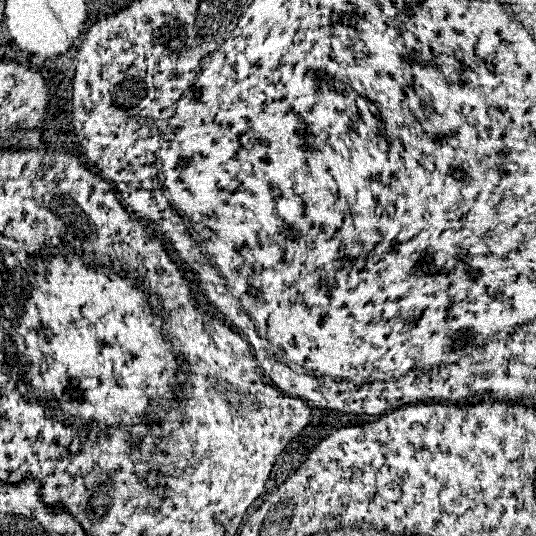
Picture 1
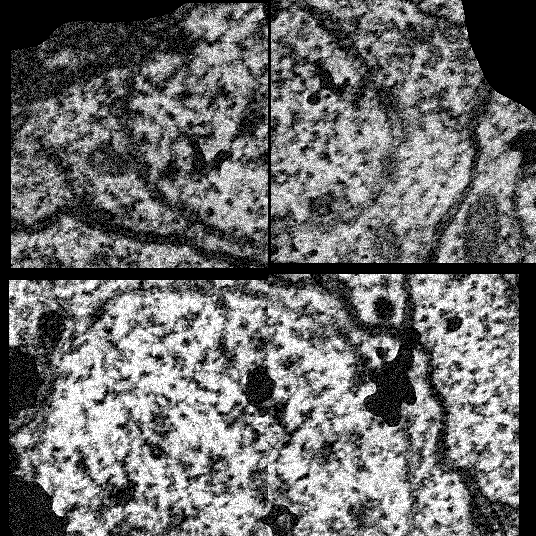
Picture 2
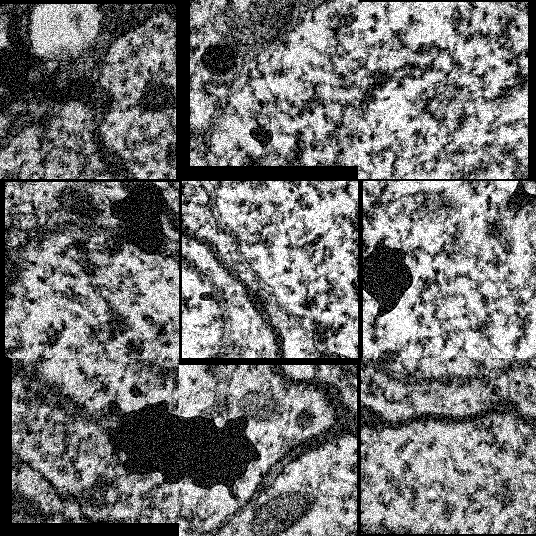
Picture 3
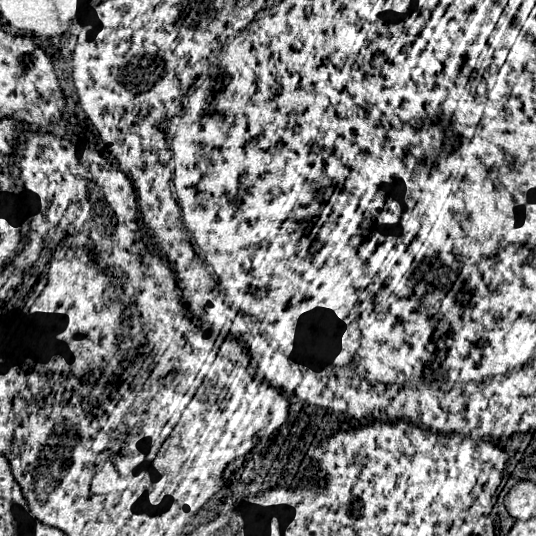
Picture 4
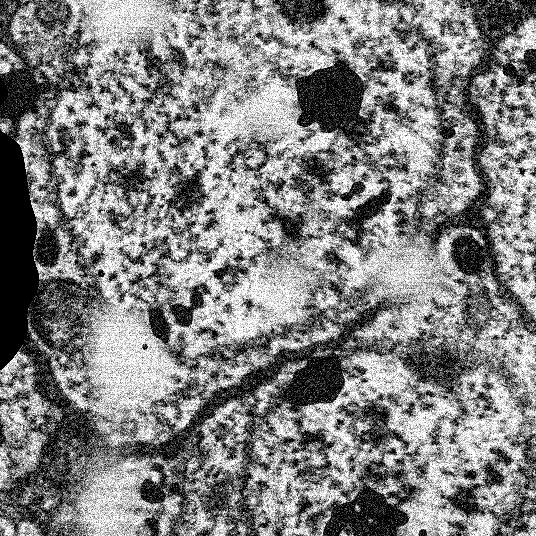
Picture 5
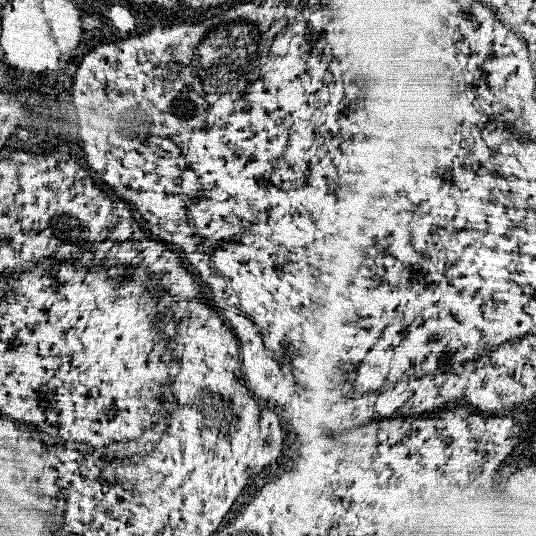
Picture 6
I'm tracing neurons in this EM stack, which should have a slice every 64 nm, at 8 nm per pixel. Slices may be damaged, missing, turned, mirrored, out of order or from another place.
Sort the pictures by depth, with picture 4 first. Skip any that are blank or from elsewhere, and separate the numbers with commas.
4, 1, 6, 3, 2, 5

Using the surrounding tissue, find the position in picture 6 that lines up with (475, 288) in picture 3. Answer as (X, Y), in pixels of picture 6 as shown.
(450, 279)

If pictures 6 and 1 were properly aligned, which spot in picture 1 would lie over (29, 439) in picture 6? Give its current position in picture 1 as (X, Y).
(60, 444)

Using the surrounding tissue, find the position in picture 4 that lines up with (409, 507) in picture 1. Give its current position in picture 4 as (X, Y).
(373, 521)

